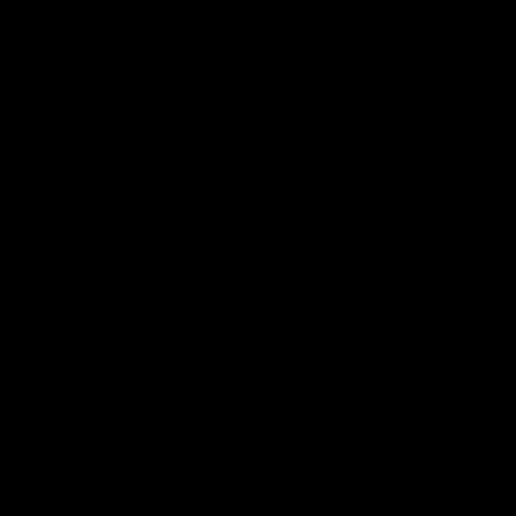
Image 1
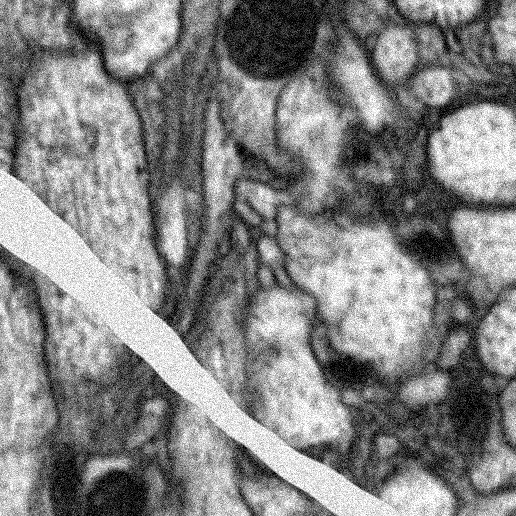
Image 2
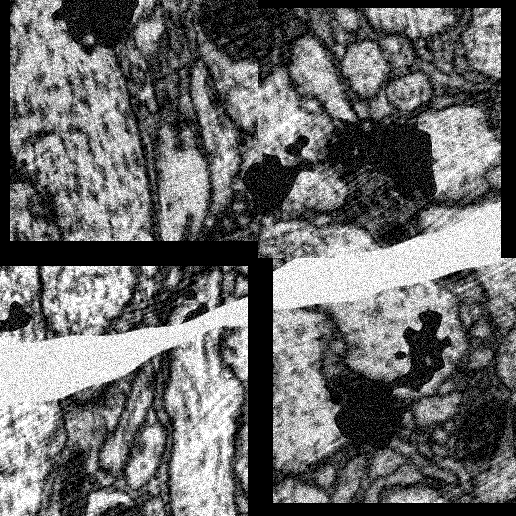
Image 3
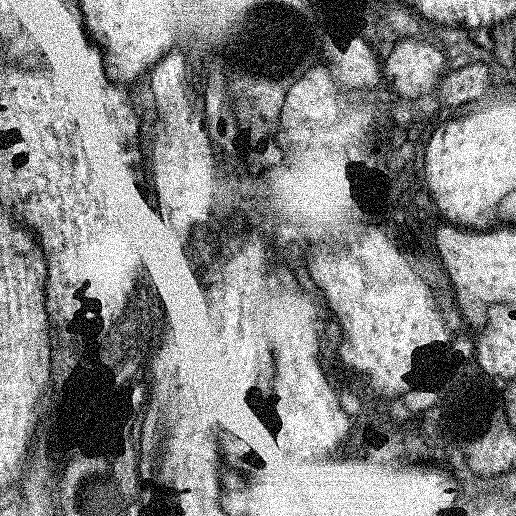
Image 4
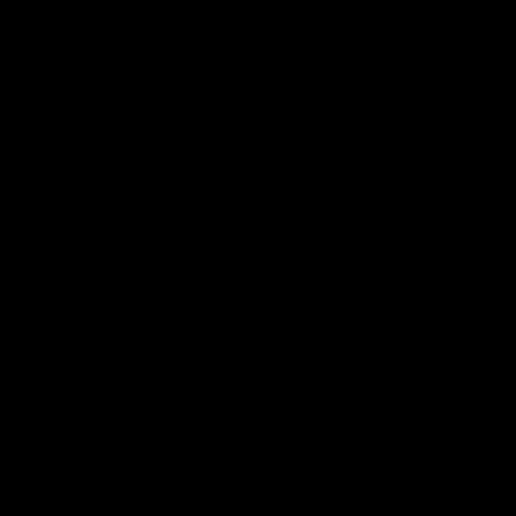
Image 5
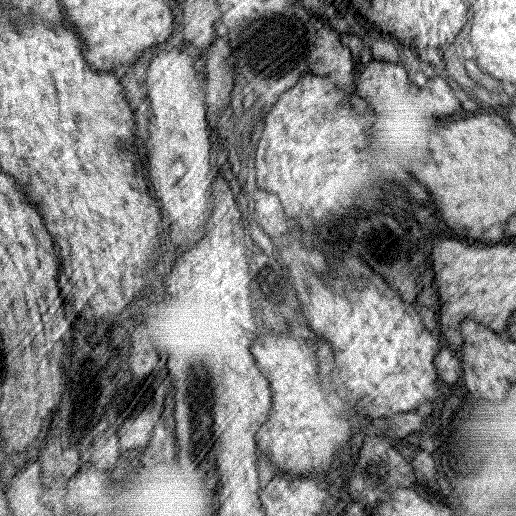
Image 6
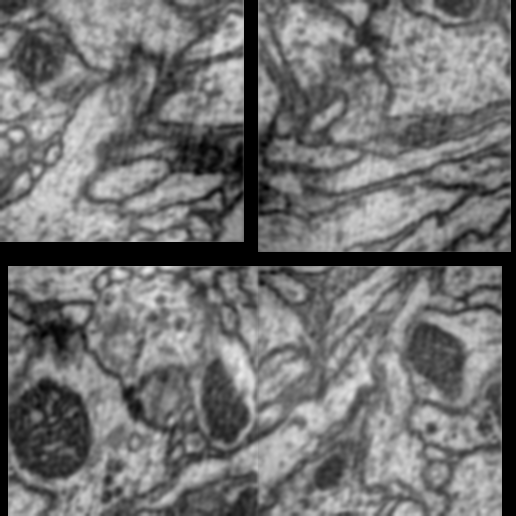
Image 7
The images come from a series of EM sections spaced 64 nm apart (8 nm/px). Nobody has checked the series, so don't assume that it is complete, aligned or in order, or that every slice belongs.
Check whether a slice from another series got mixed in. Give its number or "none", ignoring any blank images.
7

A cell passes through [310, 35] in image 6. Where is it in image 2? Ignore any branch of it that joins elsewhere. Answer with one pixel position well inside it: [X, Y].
[350, 68]

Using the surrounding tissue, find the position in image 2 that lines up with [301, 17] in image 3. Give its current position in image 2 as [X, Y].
[339, 8]

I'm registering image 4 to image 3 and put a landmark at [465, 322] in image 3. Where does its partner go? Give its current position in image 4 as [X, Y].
[441, 315]

